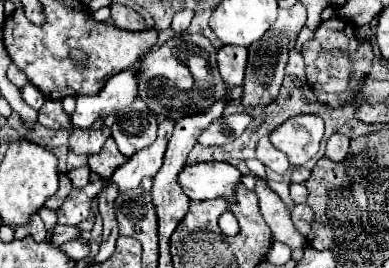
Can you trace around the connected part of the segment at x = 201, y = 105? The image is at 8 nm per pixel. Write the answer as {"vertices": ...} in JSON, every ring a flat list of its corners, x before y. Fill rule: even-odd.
{"vertices":[[181,33,175,35,173,39,169,39,161,49,157,51,149,51,143,59,141,59,141,71,139,71,139,97,145,101,145,105,151,109,151,113,155,113,157,117,171,117,171,119,181,119,187,115,197,115,197,113,205,113,211,109,213,103,217,101,237,101,243,95,241,87,229,87,217,69,217,49,211,45,211,41,199,33],[189,55,203,55,207,69,209,69,209,77,203,81,203,93,193,93,195,89,195,77,189,69]]}

